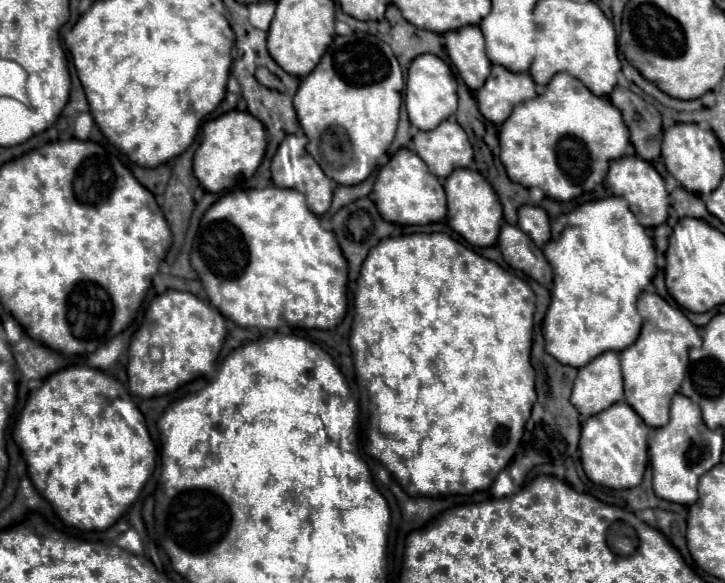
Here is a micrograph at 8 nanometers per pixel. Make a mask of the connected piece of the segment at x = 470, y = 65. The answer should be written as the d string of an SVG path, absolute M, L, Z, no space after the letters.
M462 26L458 30L446 32L446 52L452 64L458 68L462 80L470 90L478 90L492 68L480 26Z

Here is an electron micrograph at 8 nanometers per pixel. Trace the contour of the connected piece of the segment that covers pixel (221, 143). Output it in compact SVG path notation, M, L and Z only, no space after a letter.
M230 110L203 125L202 144L194 154L194 176L204 190L222 194L230 190L238 178L250 178L258 170L266 150L266 130L258 118L240 110Z

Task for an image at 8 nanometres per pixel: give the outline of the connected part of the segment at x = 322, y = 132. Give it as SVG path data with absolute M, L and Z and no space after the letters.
M352 34L352 36L336 36L336 38L332 40L332 44L328 46L328 50L326 50L326 54L322 56L320 64L318 64L308 76L304 76L304 78L300 80L298 100L296 100L296 96L294 96L293 100L293 106L296 110L297 118L300 120L300 126L302 126L304 134L306 134L308 140L310 140L308 146L306 146L306 150L308 150L308 154L320 164L320 168L324 170L324 174L326 174L328 178L332 178L332 180L338 182L338 184L360 184L360 182L364 182L364 180L368 178L368 174L376 168L378 158L380 158L382 154L386 154L388 146L390 146L392 140L394 140L394 132L396 132L396 126L398 126L398 112L400 112L400 106L402 106L402 90L404 90L404 76L402 76L400 64L398 64L398 60L396 60L394 52L390 50L390 46L388 46L384 40L380 40L380 38L376 38L376 36L370 36L370 34L366 34L366 36L356 36L356 34Z

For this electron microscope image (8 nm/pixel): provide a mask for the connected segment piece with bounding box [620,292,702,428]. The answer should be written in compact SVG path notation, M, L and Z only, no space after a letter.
M644 292L638 298L638 312L644 318L642 332L632 346L620 352L624 396L648 426L660 428L668 424L670 400L680 390L680 384L690 366L689 350L700 348L702 338L698 327L654 292Z

